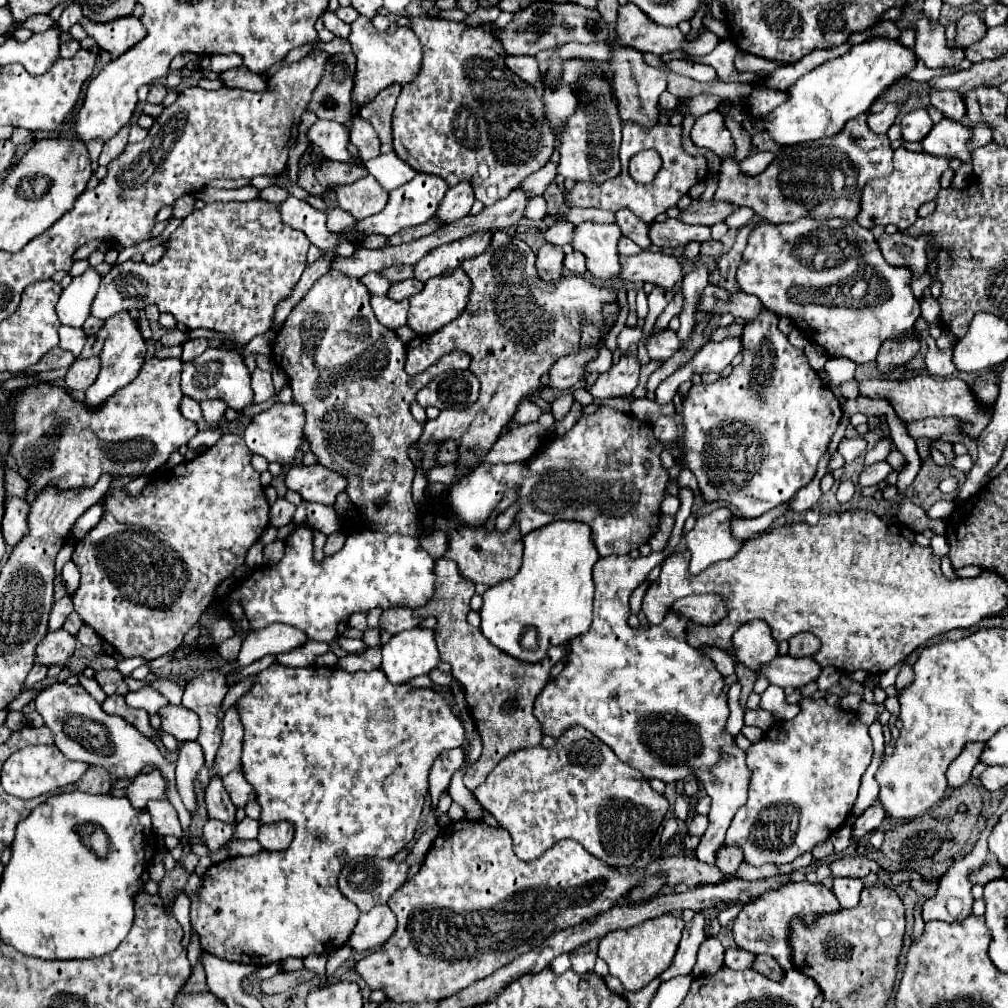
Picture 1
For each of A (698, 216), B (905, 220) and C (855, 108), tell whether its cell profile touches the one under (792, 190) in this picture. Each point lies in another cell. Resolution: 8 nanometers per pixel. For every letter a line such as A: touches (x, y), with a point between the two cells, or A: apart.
A: touches (726, 200)
B: touches (872, 179)
C: touches (826, 137)

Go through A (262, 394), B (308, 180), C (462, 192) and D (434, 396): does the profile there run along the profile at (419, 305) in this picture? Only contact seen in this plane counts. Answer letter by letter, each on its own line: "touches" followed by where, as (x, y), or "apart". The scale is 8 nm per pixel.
A: apart
B: apart
C: apart
D: apart

